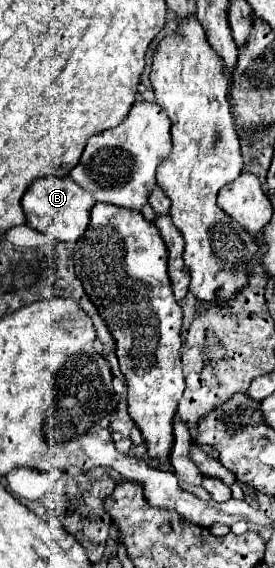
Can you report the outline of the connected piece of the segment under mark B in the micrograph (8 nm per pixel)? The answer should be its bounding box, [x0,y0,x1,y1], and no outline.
[21,176,95,242]

